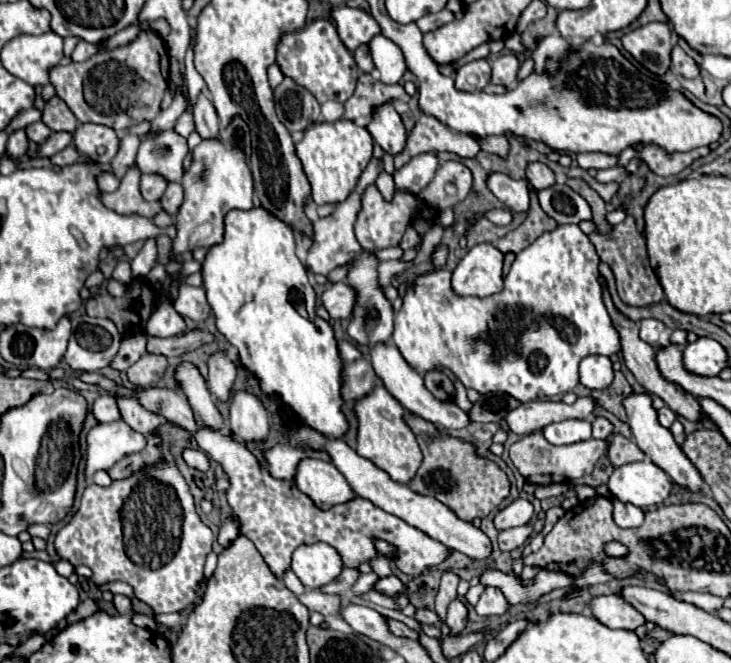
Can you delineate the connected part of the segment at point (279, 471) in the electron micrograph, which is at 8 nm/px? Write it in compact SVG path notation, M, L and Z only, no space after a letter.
M278 444L272 450L266 450L266 460L268 460L268 472L272 472L272 476L282 478L282 480L290 480L294 478L296 472L296 464L302 458L320 458L320 460L328 460L326 452L304 452L298 446L292 444Z

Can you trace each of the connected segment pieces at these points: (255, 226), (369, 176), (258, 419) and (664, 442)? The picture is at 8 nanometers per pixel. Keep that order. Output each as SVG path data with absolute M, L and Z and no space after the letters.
M256 206L250 210L230 210L224 216L224 240L208 248L202 262L202 280L208 296L208 304L216 316L218 330L238 348L242 364L254 372L260 386L268 394L282 398L284 418L296 418L298 422L334 438L340 438L348 430L348 422L342 414L340 400L340 372L342 358L330 324L316 316L316 294L308 280L304 264L296 256L296 234L290 224L278 220L270 210Z
M372 158L366 166L366 170L362 172L354 192L340 204L336 204L334 208L334 214L332 216L326 216L326 218L318 218L312 222L312 246L308 250L308 256L306 256L306 268L308 268L308 274L328 274L330 270L334 270L336 266L344 266L348 264L348 256L352 256L352 252L356 252L356 248L360 248L356 236L354 236L354 222L356 222L356 212L360 210L360 192L364 192L364 188L368 184L374 184L376 182L376 176L380 174L382 170L382 162Z
M236 392L232 396L230 404L230 430L236 438L242 438L246 442L264 442L268 438L268 412L264 412L264 406L260 404L260 398L250 392Z
M632 392L630 396L626 396L622 400L624 404L624 410L626 410L626 416L628 416L628 426L632 428L632 436L634 436L634 442L638 444L638 448L656 464L660 466L676 484L688 488L688 490L702 490L702 476L700 472L694 468L694 464L688 460L688 456L682 452L682 448L674 442L674 436L668 428L664 428L660 422L658 422L658 414L656 410L652 408L652 394L648 392Z

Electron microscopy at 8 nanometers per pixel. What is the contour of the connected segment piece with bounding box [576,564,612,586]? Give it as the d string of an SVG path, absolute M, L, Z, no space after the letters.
M592 564L592 566L586 570L584 576L576 578L576 582L578 582L578 584L590 584L590 586L594 586L594 584L606 584L610 578L612 578L612 576L608 576L608 572L604 572L598 564Z

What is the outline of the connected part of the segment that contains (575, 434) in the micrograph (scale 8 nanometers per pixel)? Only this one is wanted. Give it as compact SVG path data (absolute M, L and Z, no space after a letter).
M564 420L544 428L544 436L550 444L576 444L592 438L590 422L586 420Z

